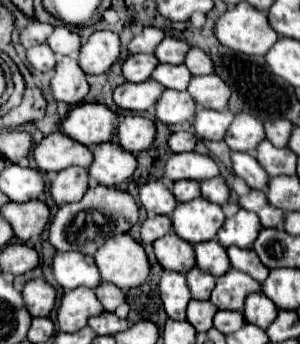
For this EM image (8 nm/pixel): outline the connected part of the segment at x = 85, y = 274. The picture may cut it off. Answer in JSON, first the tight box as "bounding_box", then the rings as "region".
{"bounding_box":[53,252,101,290],"region":[[[57,252],[53,258],[53,278],[65,290],[85,286],[95,288],[101,276],[97,274],[95,260],[79,252]]]}

